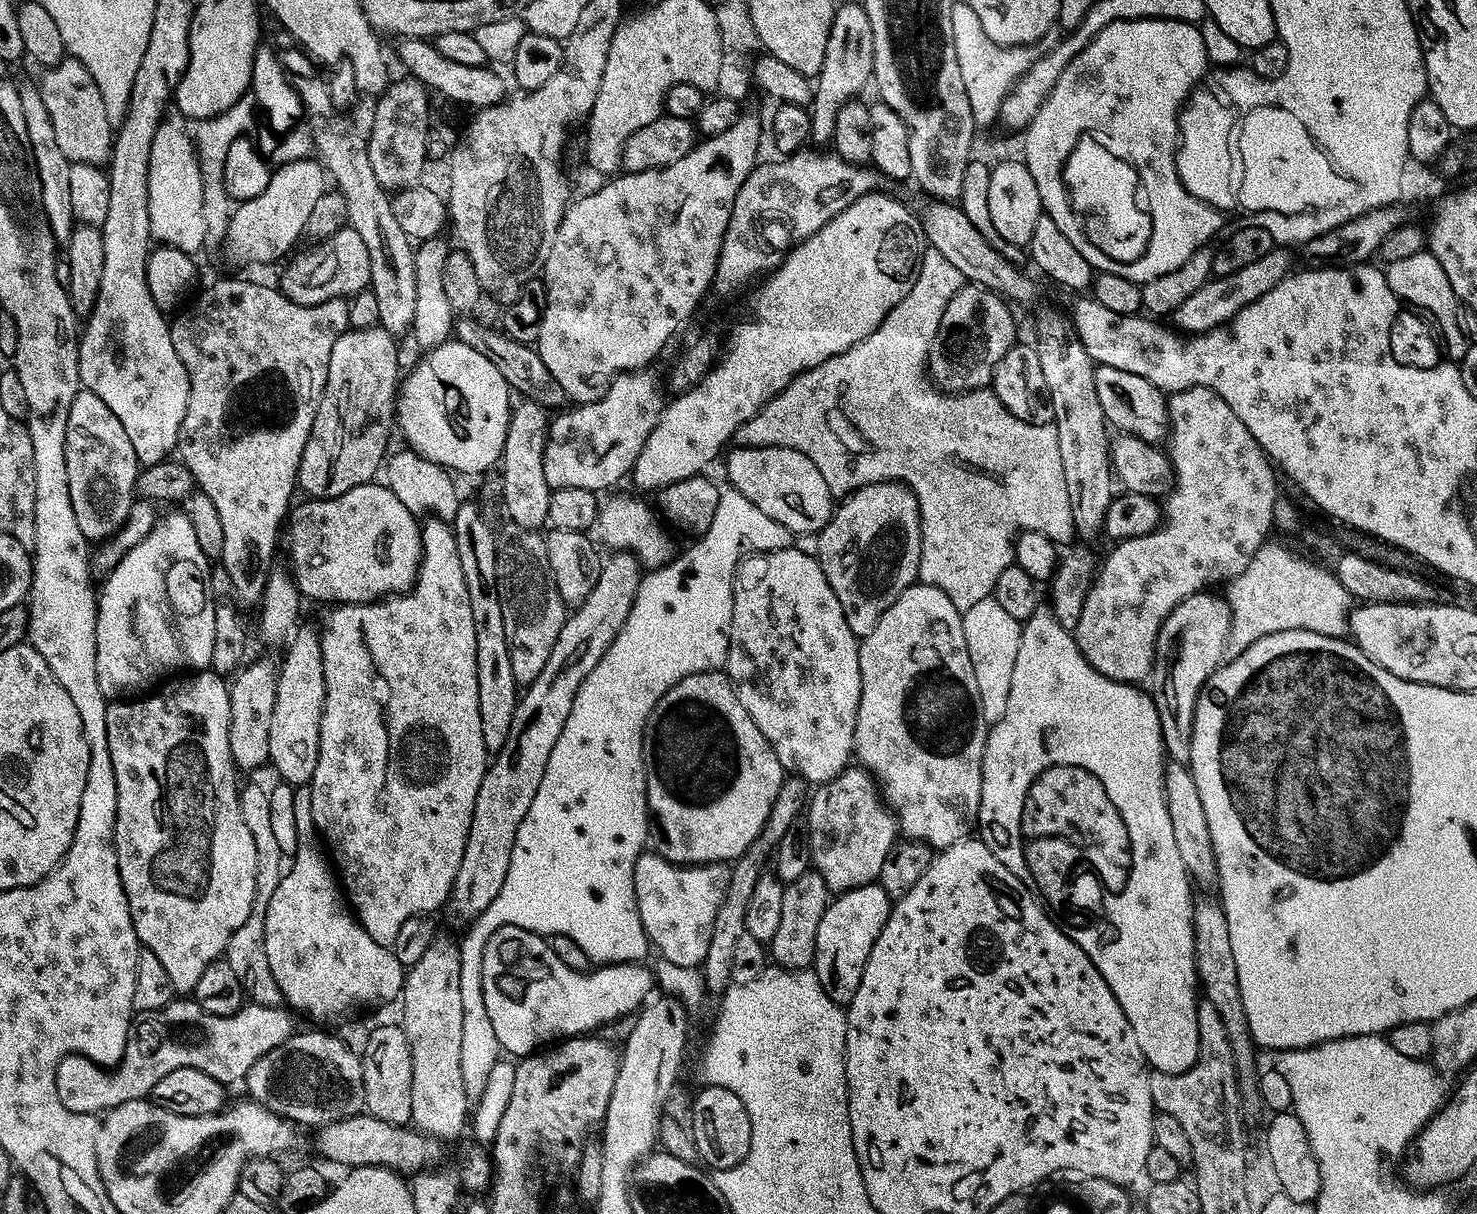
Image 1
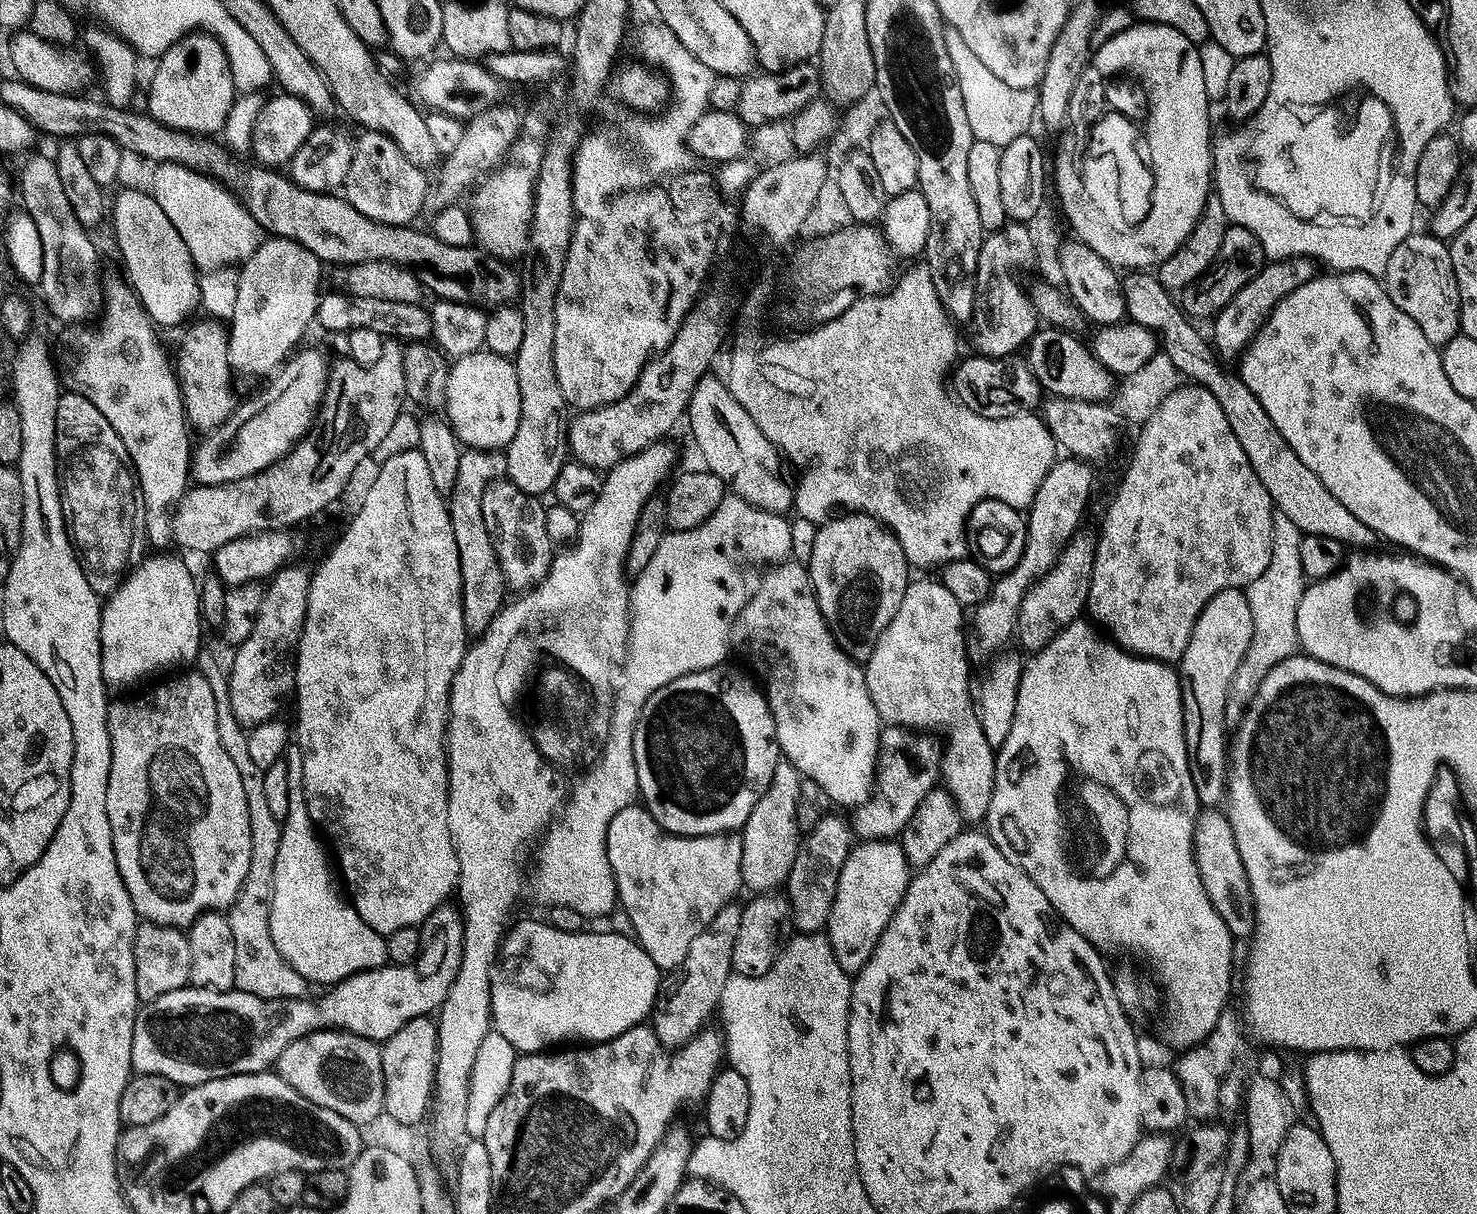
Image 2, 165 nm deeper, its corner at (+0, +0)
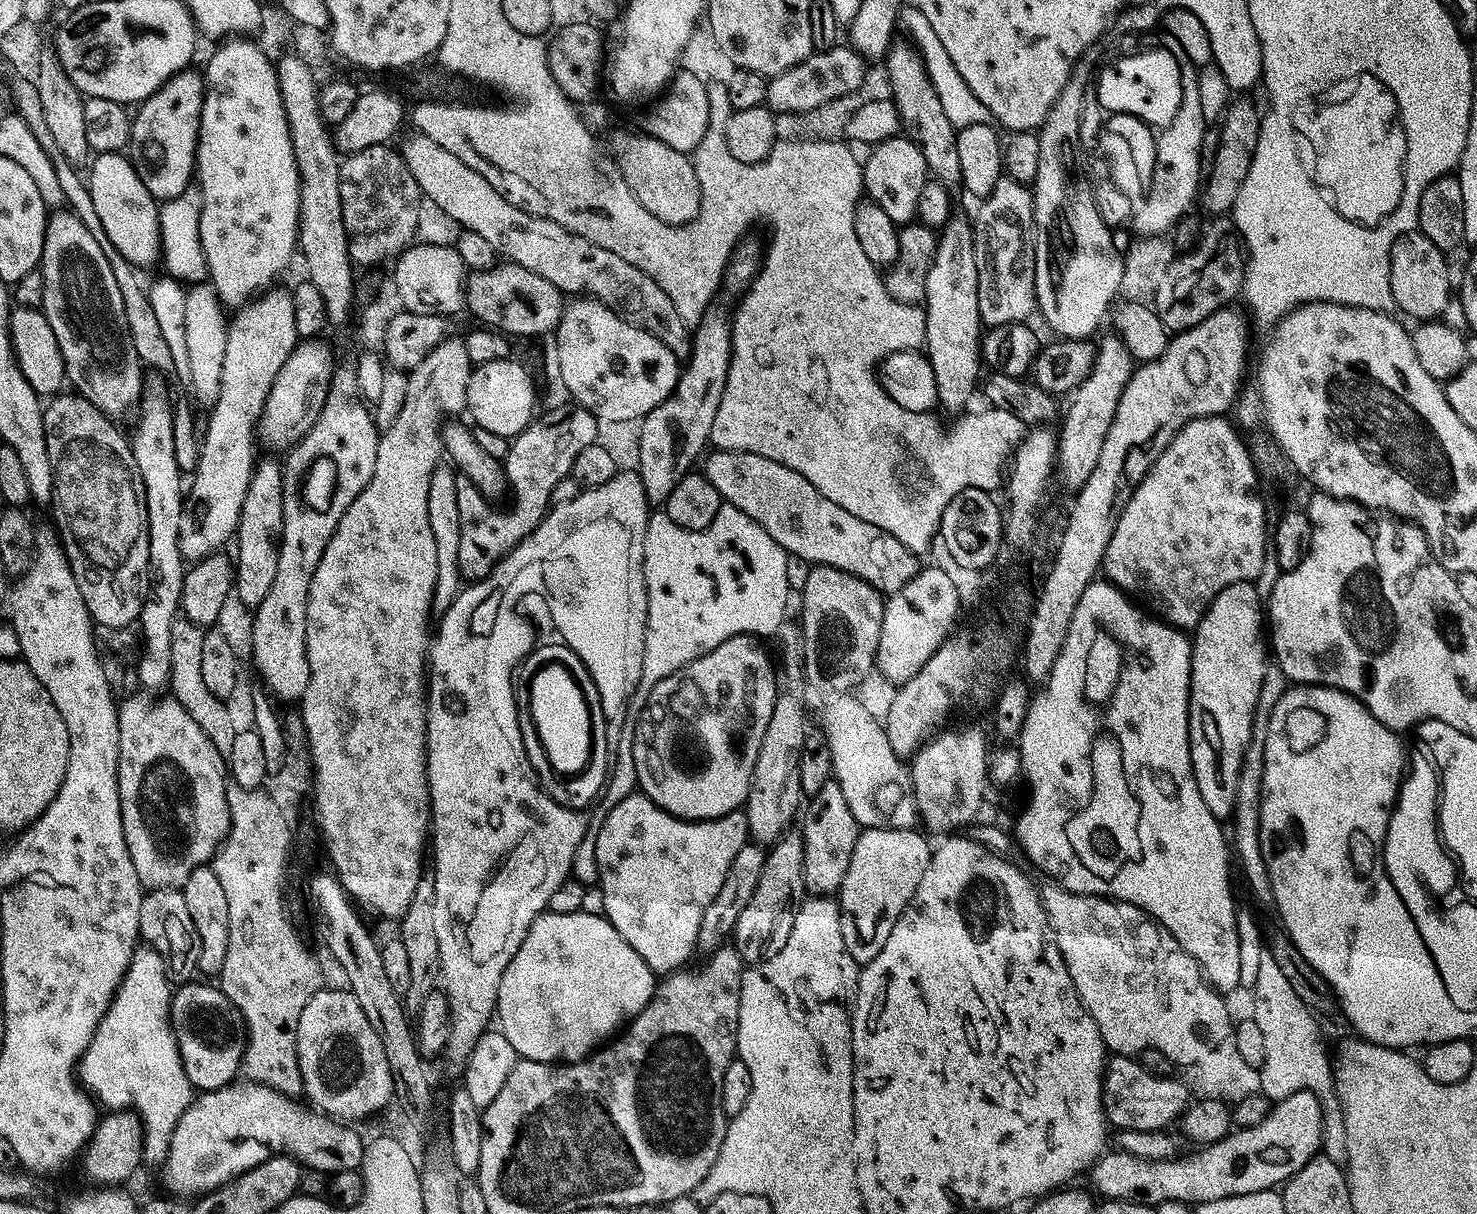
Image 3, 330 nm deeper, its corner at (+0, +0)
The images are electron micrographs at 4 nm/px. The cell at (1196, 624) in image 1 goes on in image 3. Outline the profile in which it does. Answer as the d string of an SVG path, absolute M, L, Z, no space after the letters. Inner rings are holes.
M1238 582L1234 586L1226 586L1226 590L1218 593L1214 602L1210 602L1210 606L1204 611L1191 642L1192 665L1188 691L1191 766L1202 802L1209 807L1210 814L1222 822L1232 814L1242 758L1252 737L1252 715L1258 702L1258 690L1262 690L1264 671L1270 666L1270 656L1266 651L1266 612L1262 607L1262 593L1256 589L1255 583Z

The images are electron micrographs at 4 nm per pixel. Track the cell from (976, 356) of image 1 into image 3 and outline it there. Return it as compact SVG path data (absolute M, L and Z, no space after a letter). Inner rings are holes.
M1001 175L999 182L994 186L994 190L979 201L980 209L976 212L976 220L971 221L972 241L974 242L974 258L978 266L978 314L980 323L985 329L1007 328L1010 324L1019 324L1027 321L1031 312L1037 311L1036 307L1036 223L1034 222L1034 206L1032 205L1031 187L1022 182L1018 182L1013 176Z

